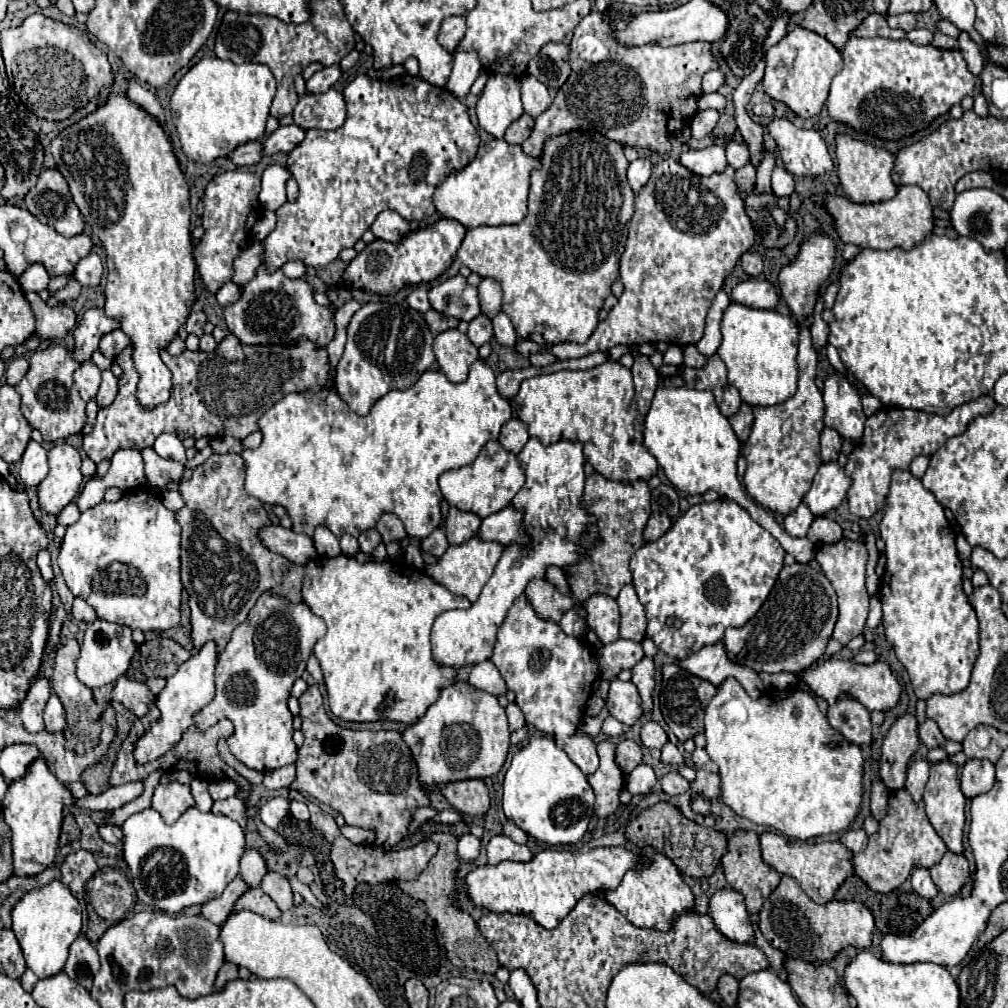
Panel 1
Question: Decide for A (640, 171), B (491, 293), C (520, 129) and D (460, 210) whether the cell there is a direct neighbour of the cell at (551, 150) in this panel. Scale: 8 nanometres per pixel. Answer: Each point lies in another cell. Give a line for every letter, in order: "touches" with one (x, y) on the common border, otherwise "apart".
A: touches (627, 180)
B: touches (500, 288)
C: apart
D: touches (526, 204)

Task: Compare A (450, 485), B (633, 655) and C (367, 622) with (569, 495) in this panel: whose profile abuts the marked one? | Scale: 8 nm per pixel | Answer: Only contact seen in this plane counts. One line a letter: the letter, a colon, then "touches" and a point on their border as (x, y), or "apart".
A: touches (524, 477)
B: apart
C: touches (430, 638)

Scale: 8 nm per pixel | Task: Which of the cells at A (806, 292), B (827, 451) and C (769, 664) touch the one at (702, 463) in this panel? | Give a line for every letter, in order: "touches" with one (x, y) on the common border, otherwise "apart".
A: apart
B: apart
C: touches (803, 563)

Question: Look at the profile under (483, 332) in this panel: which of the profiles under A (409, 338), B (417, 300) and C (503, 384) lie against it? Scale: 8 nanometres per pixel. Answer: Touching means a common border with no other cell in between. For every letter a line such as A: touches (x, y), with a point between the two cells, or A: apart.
A: apart
B: apart
C: apart

